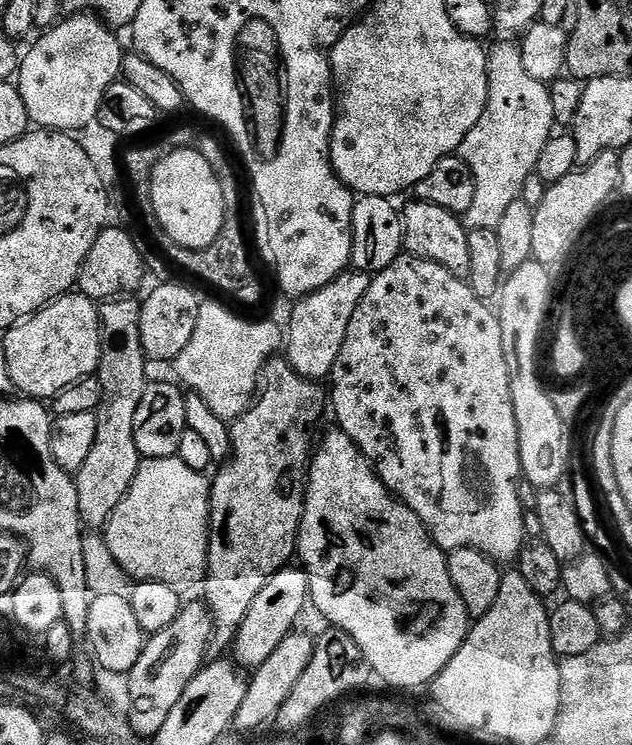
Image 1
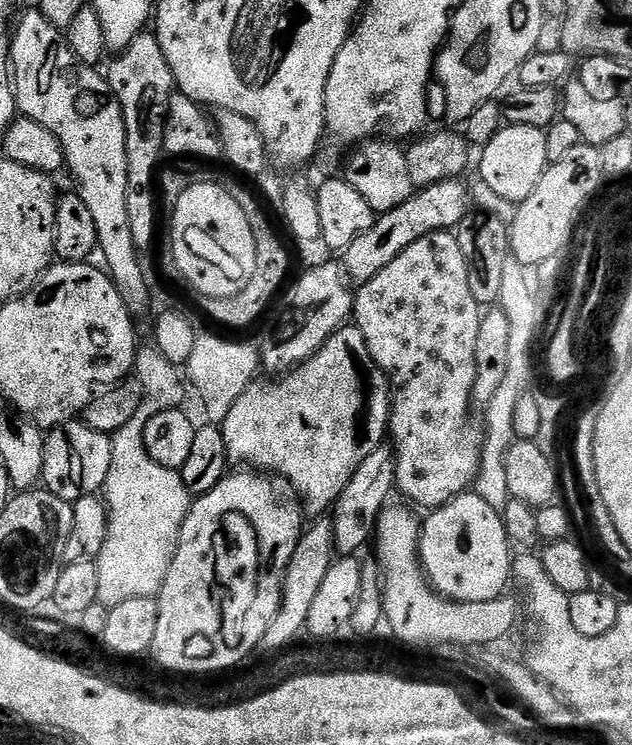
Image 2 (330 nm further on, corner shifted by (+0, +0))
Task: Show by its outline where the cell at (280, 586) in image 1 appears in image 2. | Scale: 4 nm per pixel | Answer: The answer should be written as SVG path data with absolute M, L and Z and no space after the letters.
M381 446L370 454L358 466L358 470L354 472L354 476L350 478L350 482L346 484L346 488L339 495L332 508L332 529L335 531L336 551L340 556L356 556L364 547L369 547L371 538L375 533L376 523L380 519L380 513L383 512L387 505L387 498L394 492L396 482L396 455L391 447Z

